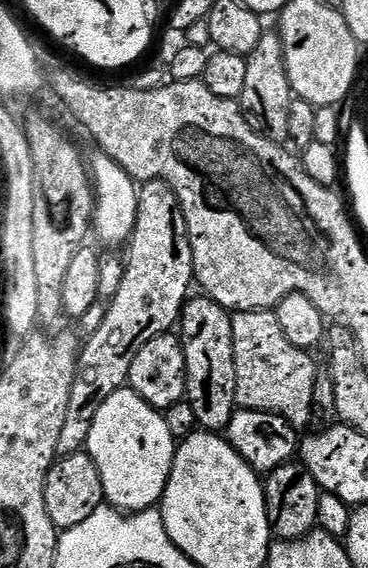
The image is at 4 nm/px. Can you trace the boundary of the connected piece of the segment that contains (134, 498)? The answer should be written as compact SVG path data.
M129 387L117 389L96 411L96 420L92 423L92 431L88 431L85 452L96 463L102 480L103 498L113 508L126 513L143 513L145 509L155 508L161 502L168 475L172 471L176 442L172 431L168 431L168 423L165 416L159 410L154 409L149 403Z

